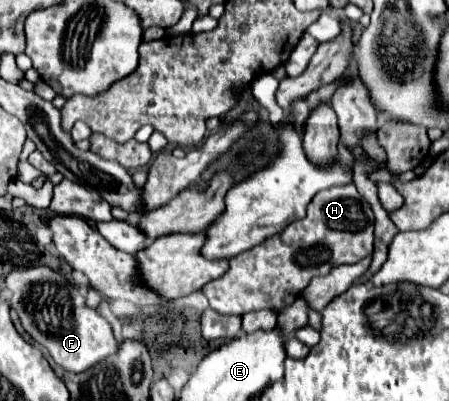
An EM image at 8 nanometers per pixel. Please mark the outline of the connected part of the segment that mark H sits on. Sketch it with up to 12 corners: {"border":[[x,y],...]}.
{"border":[[356,187],[318,193],[304,219],[202,287],[218,313],[282,311],[316,275],[372,255]]}

